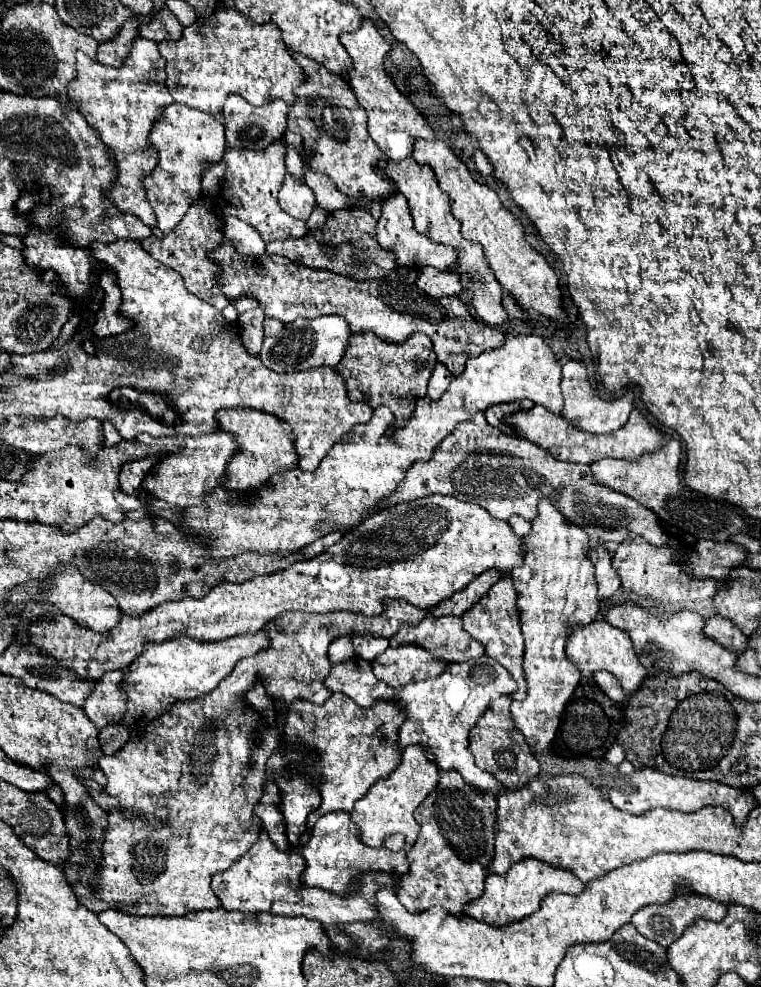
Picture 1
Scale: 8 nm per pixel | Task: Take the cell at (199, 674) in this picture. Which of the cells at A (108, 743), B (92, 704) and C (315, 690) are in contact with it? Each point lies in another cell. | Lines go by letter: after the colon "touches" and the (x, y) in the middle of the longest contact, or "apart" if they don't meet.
A: touches (126, 726)
B: touches (126, 695)
C: touches (212, 689)

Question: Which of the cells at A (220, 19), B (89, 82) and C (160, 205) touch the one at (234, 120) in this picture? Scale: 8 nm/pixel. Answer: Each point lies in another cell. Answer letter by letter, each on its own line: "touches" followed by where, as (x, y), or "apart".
A: touches (250, 103)
B: apart
C: touches (224, 135)

